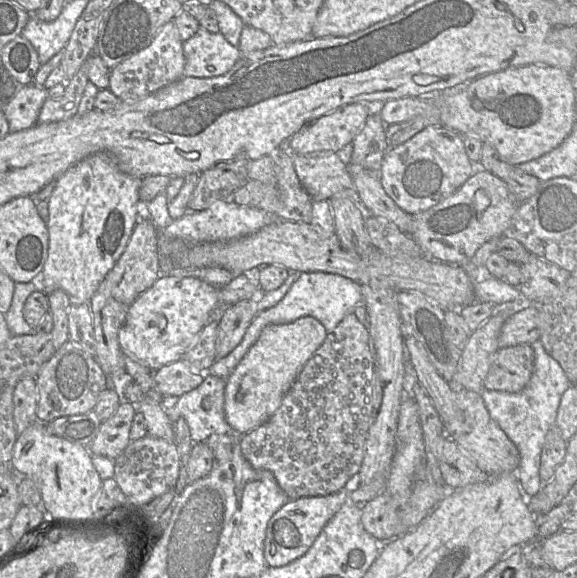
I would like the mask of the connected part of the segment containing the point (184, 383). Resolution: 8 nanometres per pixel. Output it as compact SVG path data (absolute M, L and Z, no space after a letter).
M180 359L153 371L156 387L162 396L177 396L192 391L204 380L204 374L193 371Z

